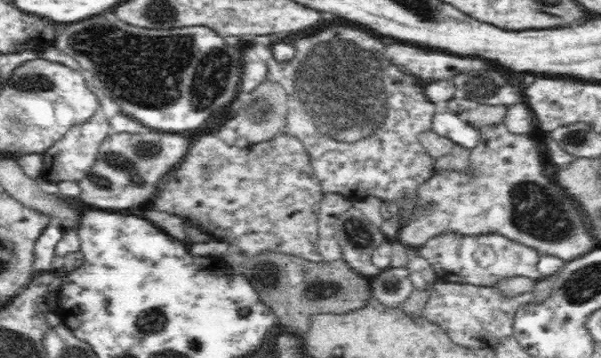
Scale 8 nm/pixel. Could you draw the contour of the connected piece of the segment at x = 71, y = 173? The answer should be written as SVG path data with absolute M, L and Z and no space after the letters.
M100 106L91 119L69 129L59 141L53 144L53 147L46 149L42 153L43 165L38 178L52 184L54 188L61 181L79 183L81 179L84 179L91 172L93 165L96 165L99 160L101 143L104 143L107 136L111 134L110 131L111 127L107 123L107 116Z

